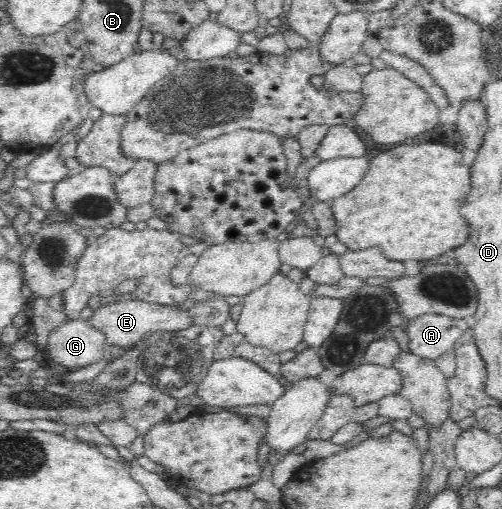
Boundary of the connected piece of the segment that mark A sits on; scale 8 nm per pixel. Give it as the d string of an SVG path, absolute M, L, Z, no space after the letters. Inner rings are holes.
M427 313L407 320L410 352L426 361L434 361L454 349L455 341L470 332L464 319Z

